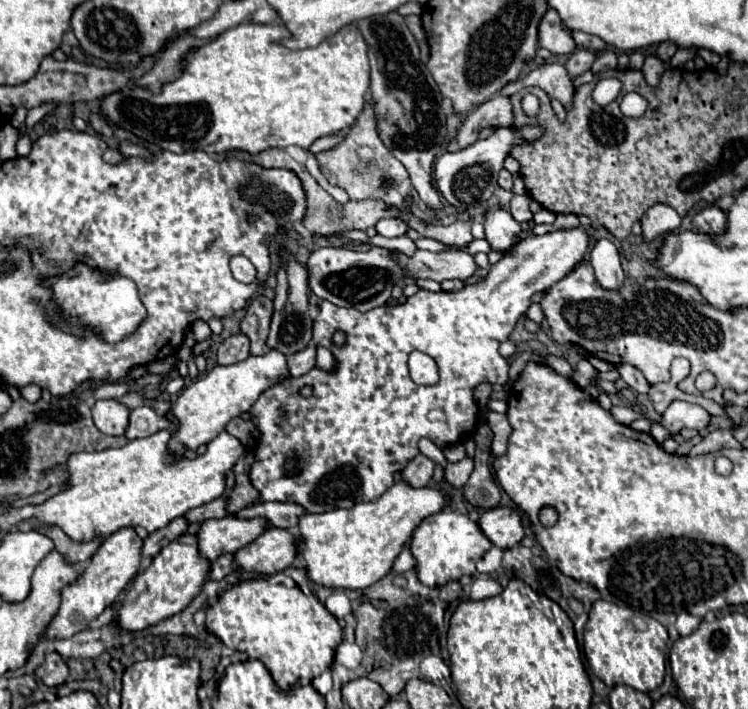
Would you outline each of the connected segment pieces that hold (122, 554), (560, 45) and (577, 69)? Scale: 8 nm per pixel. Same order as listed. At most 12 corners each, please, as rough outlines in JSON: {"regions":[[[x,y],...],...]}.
{"regions":[[[132,527],[108,535],[62,589],[46,637],[86,629],[142,569]],[[554,9],[542,17],[540,47],[554,55],[576,49]],[[578,49],[564,63],[574,81],[594,63],[594,53]]]}

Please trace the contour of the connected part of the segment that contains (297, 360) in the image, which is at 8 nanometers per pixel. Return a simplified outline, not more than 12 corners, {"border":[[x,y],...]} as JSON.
{"border":[[316,345],[288,357],[290,377],[300,377],[316,365]]}

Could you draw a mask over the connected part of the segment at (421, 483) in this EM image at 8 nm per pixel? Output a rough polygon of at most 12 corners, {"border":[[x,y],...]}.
{"border":[[414,457],[402,471],[412,485],[426,487],[434,473],[434,461]]}

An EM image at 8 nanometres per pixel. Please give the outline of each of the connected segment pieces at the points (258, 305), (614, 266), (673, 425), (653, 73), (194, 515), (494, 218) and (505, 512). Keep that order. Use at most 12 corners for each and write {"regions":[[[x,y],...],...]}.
{"regions":[[[256,297],[240,331],[250,339],[250,355],[268,351],[274,305]],[[610,239],[592,249],[592,267],[604,289],[624,281],[620,255]],[[674,401],[652,425],[650,435],[662,443],[680,429],[702,431],[710,413],[700,405]],[[648,55],[642,67],[646,83],[655,88],[666,65]],[[226,497],[214,499],[186,513],[190,523],[226,517]],[[502,207],[484,213],[486,239],[496,251],[510,251],[520,223]],[[510,507],[482,513],[484,535],[500,549],[524,539],[522,515]]]}

